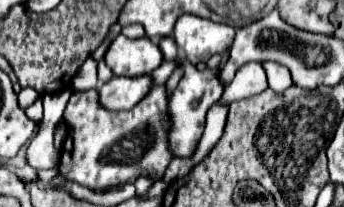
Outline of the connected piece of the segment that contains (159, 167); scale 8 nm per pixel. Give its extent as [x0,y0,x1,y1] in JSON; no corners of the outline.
[60,86,174,190]

